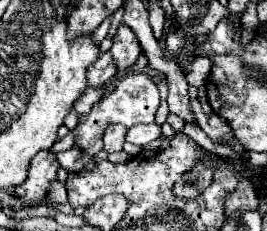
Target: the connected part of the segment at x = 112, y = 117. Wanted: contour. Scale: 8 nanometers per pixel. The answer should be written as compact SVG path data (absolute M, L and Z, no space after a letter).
M128 74L126 78L118 80L114 90L106 94L102 100L98 100L88 114L80 116L80 122L74 128L74 142L82 152L94 158L104 146L102 134L110 124L122 124L126 128L132 128L136 124L150 124L154 122L158 106L160 106L160 94L156 84L146 74Z

